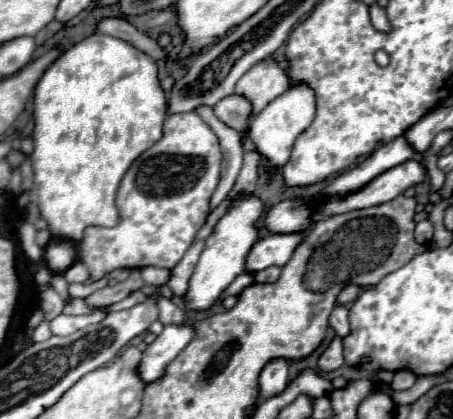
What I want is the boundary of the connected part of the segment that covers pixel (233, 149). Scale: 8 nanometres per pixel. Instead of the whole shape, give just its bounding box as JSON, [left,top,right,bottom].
[196,107,242,211]

